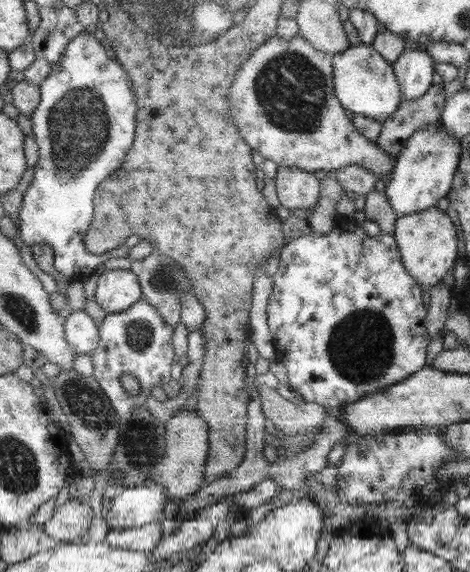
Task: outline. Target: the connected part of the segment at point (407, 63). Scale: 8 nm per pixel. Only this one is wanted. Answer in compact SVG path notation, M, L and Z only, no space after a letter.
M404 51L392 64L393 74L400 85L401 99L414 101L432 85L433 60L426 52Z

